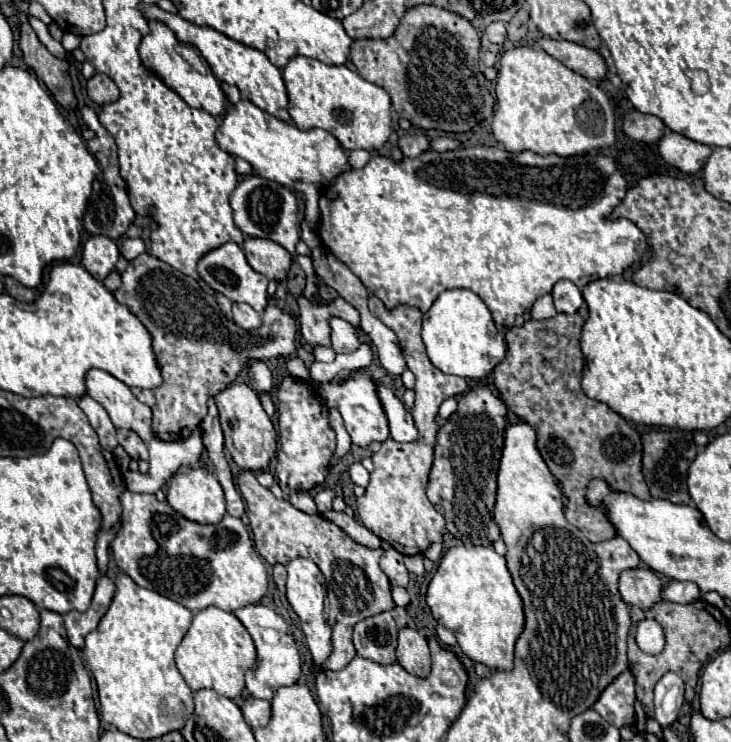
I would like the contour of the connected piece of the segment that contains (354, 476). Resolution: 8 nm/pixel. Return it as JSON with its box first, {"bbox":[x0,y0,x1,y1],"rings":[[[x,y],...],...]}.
{"bbox":[349,462,369,486],"rings":[[[361,462],[353,464],[353,466],[349,468],[349,474],[351,474],[351,480],[353,480],[353,484],[367,486],[367,482],[369,482],[369,472],[363,468],[363,464],[361,464]]]}

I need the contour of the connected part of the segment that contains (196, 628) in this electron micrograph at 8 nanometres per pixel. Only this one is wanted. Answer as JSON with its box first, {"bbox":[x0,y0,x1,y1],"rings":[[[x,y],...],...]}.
{"bbox":[175,606,255,700],"rings":[[[211,606],[193,616],[193,624],[175,652],[175,662],[193,692],[213,688],[221,696],[235,700],[245,688],[243,676],[255,664],[255,656],[255,644],[239,618],[231,612]]]}

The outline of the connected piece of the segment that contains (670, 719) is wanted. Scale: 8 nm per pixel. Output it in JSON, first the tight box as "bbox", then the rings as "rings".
{"bbox":[655,672,685,726],"rings":[[[667,672],[655,686],[655,718],[661,726],[671,726],[685,702],[685,684],[675,672]]]}

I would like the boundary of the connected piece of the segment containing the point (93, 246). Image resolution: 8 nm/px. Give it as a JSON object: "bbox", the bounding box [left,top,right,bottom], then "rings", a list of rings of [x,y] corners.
{"bbox":[81,236,119,280],"rings":[[[91,236],[83,244],[81,262],[87,268],[87,272],[97,280],[103,280],[109,272],[113,272],[117,260],[119,260],[119,248],[107,236]]]}

